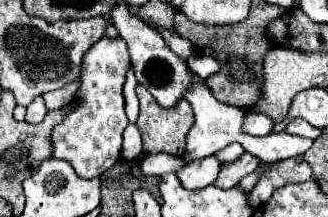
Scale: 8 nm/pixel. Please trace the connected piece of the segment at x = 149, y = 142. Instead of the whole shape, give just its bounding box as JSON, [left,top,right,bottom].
[136,85,194,157]

